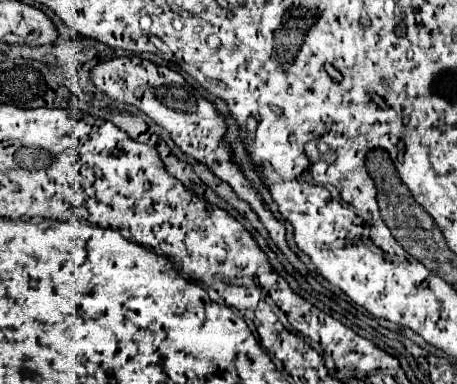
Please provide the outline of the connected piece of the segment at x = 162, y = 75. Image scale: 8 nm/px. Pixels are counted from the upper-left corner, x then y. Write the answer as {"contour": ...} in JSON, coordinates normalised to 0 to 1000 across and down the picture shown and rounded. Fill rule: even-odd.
{"contour":[[[254,148],[245,159],[214,164],[210,174],[201,174],[201,211],[241,258],[302,279],[328,310],[337,310],[350,331],[372,341],[381,372],[407,404],[446,424],[473,461],[495,471],[521,503],[521,513],[530,513],[534,523],[543,523],[551,534],[551,544],[560,549],[560,560],[569,565],[578,591],[586,596],[595,628],[613,643],[613,654],[630,669],[630,680],[661,716],[683,716],[674,706],[674,695],[630,643],[621,586],[613,576],[604,576],[600,560],[582,560],[582,534],[573,523],[573,508],[560,492],[551,492],[551,477],[534,461],[530,440],[516,435],[516,424],[508,419],[508,383],[490,367],[490,352],[495,352],[490,305],[477,294],[477,284],[446,247],[433,242],[433,232],[425,232],[416,216],[407,216],[394,190],[385,190],[359,169],[341,169],[333,159],[306,154],[306,148]]]}

